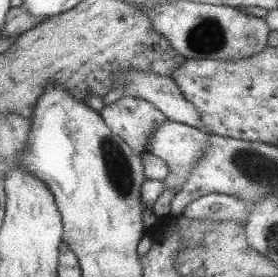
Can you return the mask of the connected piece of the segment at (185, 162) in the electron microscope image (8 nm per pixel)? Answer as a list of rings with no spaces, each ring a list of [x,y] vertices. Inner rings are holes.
[[[169,120],[152,130],[150,140],[148,140],[148,153],[158,157],[158,160],[162,160],[167,167],[166,179],[163,181],[163,191],[170,190],[176,194],[184,186],[192,168],[204,156],[206,144],[208,144],[208,135],[201,130]]]

